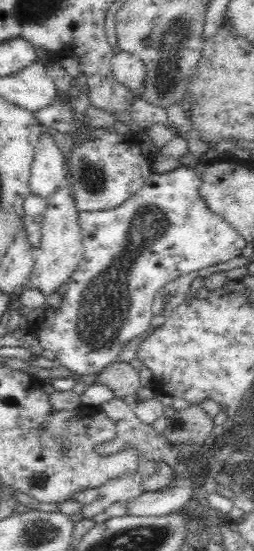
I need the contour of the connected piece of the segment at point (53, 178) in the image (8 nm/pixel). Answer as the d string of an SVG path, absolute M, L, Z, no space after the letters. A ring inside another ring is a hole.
M43 128L34 147L29 183L32 192L47 200L47 196L55 194L67 178L66 154L59 149L54 133L48 128Z

